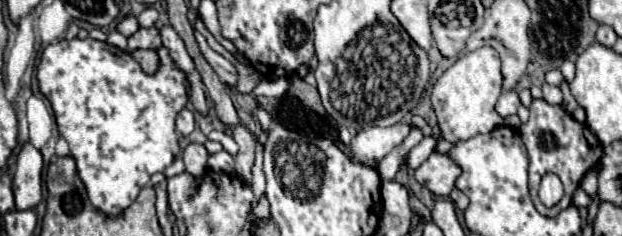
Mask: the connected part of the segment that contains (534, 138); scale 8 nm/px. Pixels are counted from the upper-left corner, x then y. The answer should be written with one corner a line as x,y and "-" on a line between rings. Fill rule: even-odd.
532,99
530,105
530,119
520,127
520,137
528,149
528,157
530,157
530,195
532,201
536,205
536,209
546,215
546,217
554,217
558,215
562,209
566,209
572,201
574,191
578,189
582,177
586,175
588,169
596,167
596,163
602,157
602,145
596,139
596,135
584,125
578,123
572,115
568,115
562,105
550,105
544,99
-
546,173
554,173
560,177
562,185
564,185
564,197
554,205
554,207
540,207
540,199
538,199
538,185
540,185
540,177

